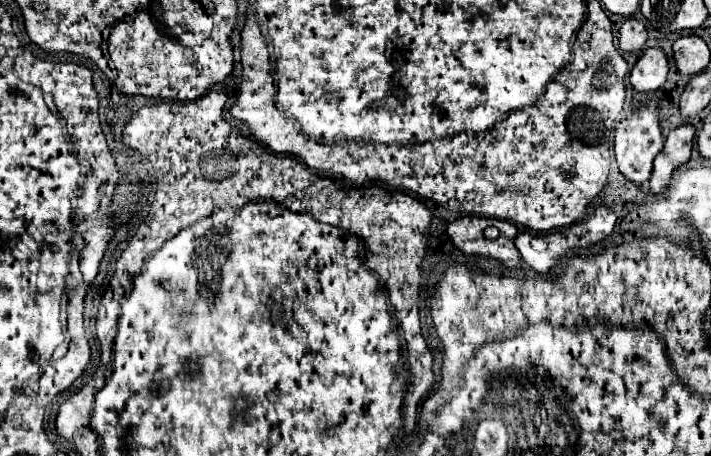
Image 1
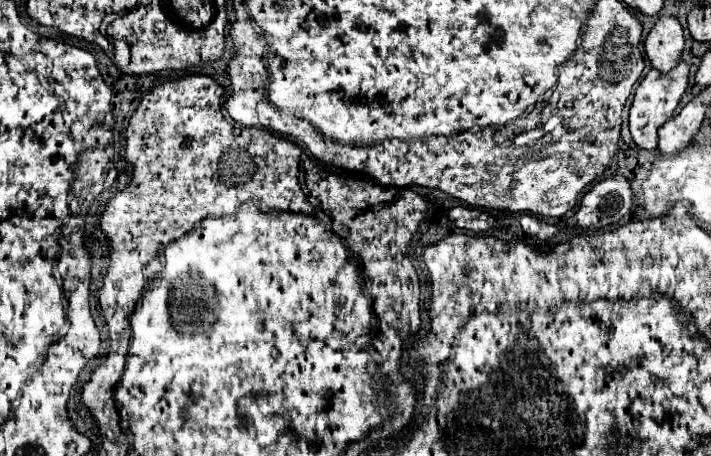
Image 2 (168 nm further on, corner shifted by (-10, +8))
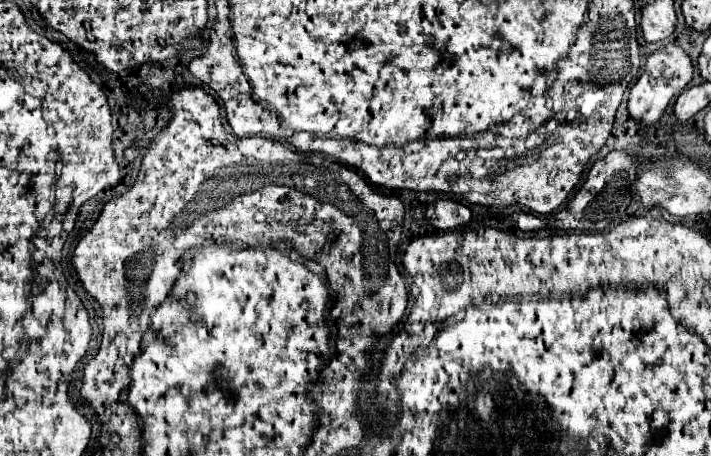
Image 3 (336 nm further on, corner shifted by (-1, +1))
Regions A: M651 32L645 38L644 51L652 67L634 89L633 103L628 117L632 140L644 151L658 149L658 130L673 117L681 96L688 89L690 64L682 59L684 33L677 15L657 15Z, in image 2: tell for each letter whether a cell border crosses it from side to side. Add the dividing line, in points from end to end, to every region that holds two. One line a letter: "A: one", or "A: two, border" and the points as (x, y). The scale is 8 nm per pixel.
A: two, border (681, 59), (666, 71), (651, 67)

